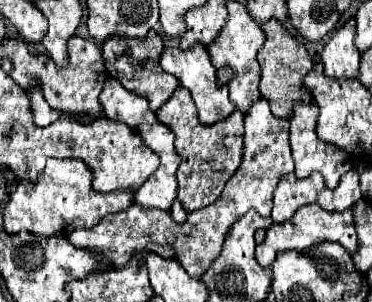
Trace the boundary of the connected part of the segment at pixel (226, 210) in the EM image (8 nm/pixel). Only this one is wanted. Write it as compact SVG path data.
M259 99L251 111L245 115L245 157L243 157L243 163L239 167L239 171L227 181L221 197L211 205L211 207L205 207L203 211L193 211L189 217L187 217L187 223L179 225L171 219L169 211L161 211L161 209L147 209L143 205L137 205L133 203L131 207L127 207L125 211L119 211L119 213L113 213L113 215L107 215L103 217L93 229L77 229L73 231L67 239L71 239L71 243L75 243L75 247L87 247L91 249L95 255L101 257L101 263L99 263L99 269L91 271L91 273L97 273L97 271L107 271L111 267L123 267L127 265L127 261L143 251L143 247L147 243L169 243L177 249L177 261L185 267L185 271L191 275L191 277L201 277L209 265L215 261L215 257L219 255L219 247L223 247L223 239L231 227L231 223L235 223L235 219L243 217L249 209L255 209L259 215L263 217L269 217L271 215L271 207L273 207L273 191L281 179L281 175L285 173L293 173L293 159L291 159L291 149L289 149L289 119L281 119L281 117L275 117L269 109L269 103L267 99Z

